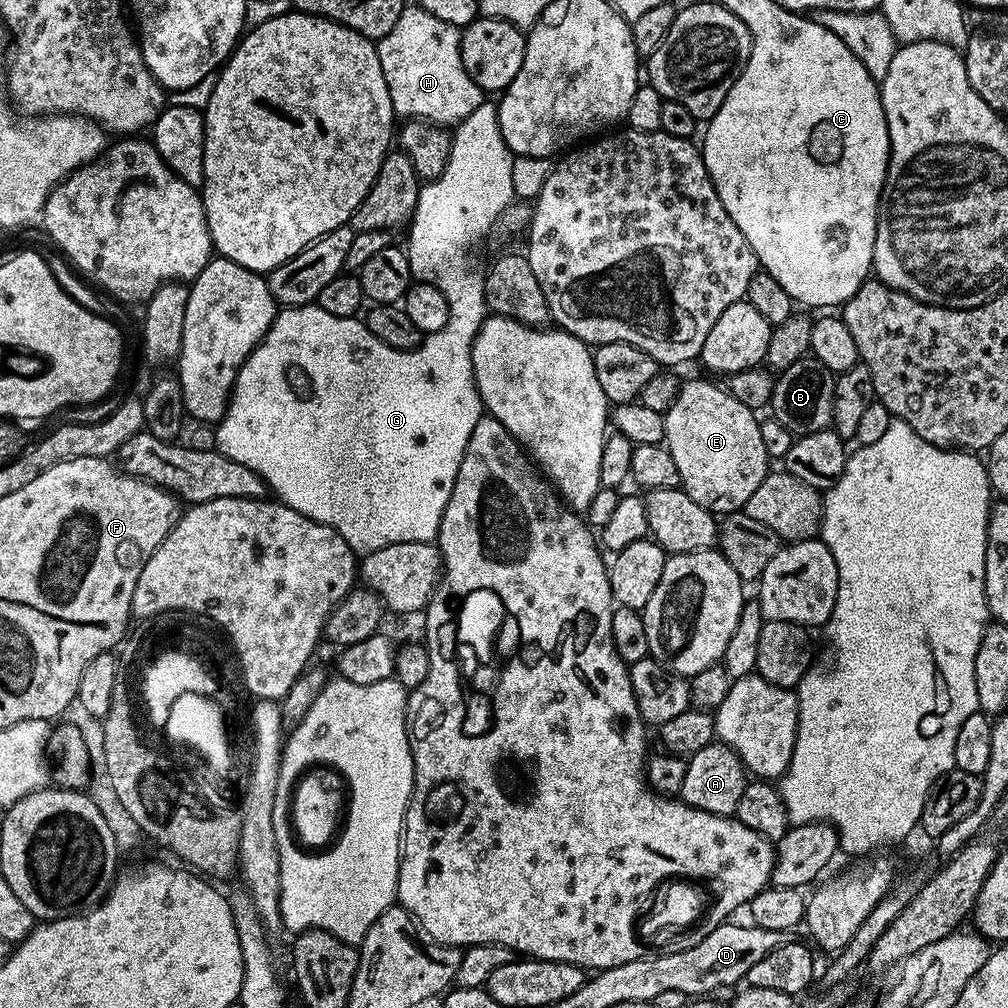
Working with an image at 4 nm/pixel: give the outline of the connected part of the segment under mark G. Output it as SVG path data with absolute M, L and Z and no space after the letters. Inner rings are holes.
M492 102L480 104L478 110L474 110L474 114L470 114L455 125L451 137L450 158L442 174L438 178L427 181L420 189L416 209L412 215L410 227L407 229L409 230L408 244L406 243L413 277L425 284L436 284L438 290L446 294L450 306L450 318L446 326L442 326L442 330L437 332L427 333L417 348L391 348L386 346L386 342L370 334L368 325L363 319L350 316L338 318L334 314L326 314L326 310L322 310L315 302L299 304L297 308L281 307L276 313L270 330L262 338L262 342L249 354L248 360L241 366L236 385L232 388L232 396L228 400L228 409L224 411L224 416L215 425L216 441L214 444L222 455L226 458L234 458L234 462L242 462L242 466L250 466L250 470L254 470L268 483L269 493L279 503L293 508L295 512L306 518L318 521L319 524L330 526L354 550L364 548L365 553L382 550L382 546L394 546L398 542L435 541L440 532L446 502L450 502L450 494L458 478L458 466L462 466L462 458L466 454L466 442L470 442L470 434L474 434L474 426L478 426L482 415L480 395L476 389L472 369L472 343L482 322L489 315L489 311L484 301L484 272L481 269L472 268L471 252L472 248L479 246L480 239L491 230L492 224L494 228L505 208L513 203L510 166L514 153L508 149L502 138L496 104Z

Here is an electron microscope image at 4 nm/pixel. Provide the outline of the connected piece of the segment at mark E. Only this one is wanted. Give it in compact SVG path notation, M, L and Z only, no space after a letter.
M706 380L683 383L665 412L664 437L665 447L678 467L680 485L684 492L713 515L725 516L741 511L769 474L772 459L766 454L766 446L763 445L757 413L734 398L721 385L718 387Z

